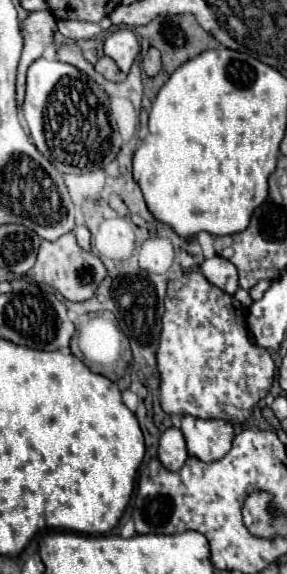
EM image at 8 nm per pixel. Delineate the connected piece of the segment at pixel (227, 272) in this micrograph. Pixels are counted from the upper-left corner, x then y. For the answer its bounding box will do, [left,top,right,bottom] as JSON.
[200,255,238,295]

